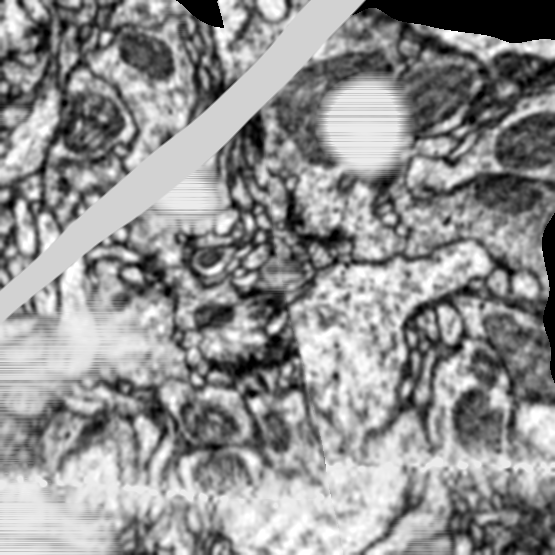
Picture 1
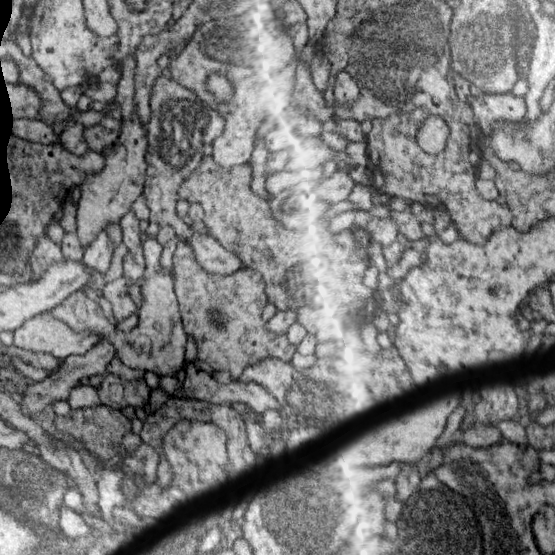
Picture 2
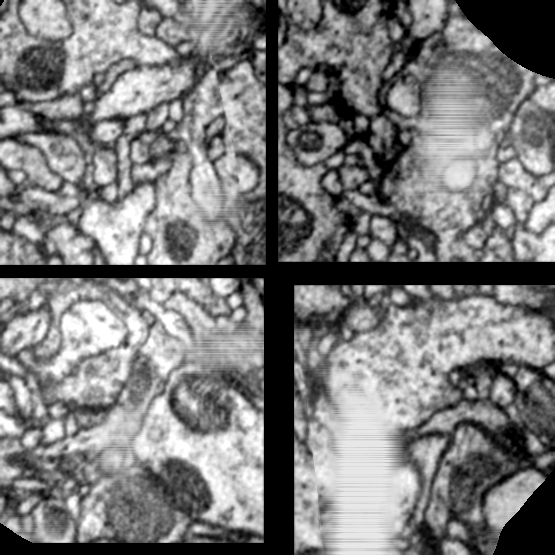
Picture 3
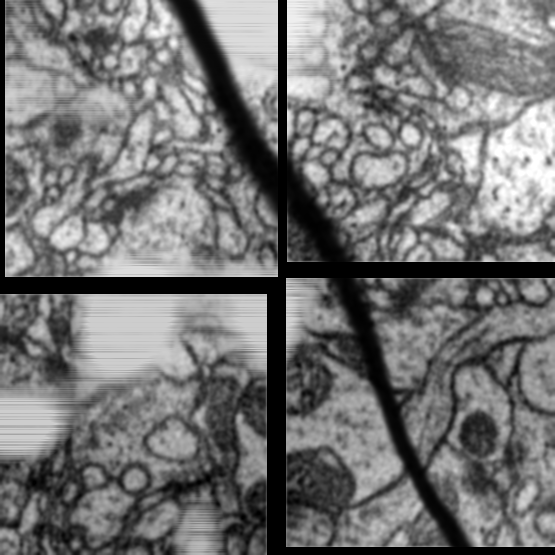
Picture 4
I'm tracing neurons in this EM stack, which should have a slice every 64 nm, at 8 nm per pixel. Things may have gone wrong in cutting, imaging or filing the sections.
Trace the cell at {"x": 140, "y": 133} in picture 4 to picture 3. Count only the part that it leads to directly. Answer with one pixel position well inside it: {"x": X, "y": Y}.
{"x": 157, "y": 116}

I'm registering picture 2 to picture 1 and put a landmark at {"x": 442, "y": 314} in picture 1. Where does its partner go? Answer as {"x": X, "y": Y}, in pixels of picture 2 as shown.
{"x": 554, "y": 294}

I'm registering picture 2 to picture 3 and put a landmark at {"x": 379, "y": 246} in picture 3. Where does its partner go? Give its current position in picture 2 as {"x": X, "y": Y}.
{"x": 405, "y": 239}

